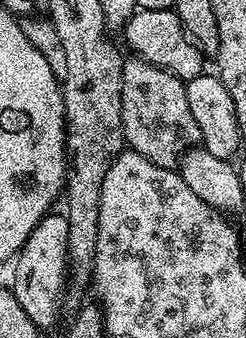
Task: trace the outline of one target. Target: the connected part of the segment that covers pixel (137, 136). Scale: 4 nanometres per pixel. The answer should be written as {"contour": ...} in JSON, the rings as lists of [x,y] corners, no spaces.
{"contour":[[[139,58],[125,59],[122,66],[122,130],[125,145],[131,151],[150,158],[154,166],[175,169],[181,156],[199,141],[198,126],[194,126],[194,117],[190,115],[190,102],[186,102],[187,83],[174,74],[154,66]]]}

